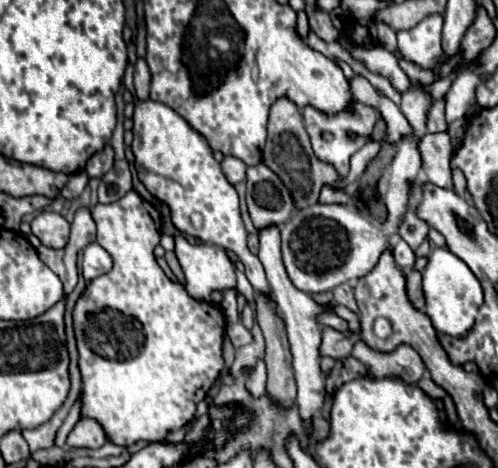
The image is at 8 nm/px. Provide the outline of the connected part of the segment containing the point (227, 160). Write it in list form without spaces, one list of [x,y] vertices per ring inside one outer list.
[[[224,156],[224,160],[220,162],[220,168],[222,168],[222,172],[230,184],[238,184],[246,178],[246,164],[240,162],[238,158]]]

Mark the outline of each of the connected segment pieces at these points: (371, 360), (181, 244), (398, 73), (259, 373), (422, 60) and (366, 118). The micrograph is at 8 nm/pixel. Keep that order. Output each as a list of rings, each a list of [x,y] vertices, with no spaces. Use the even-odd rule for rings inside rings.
[[[360,340],[352,354],[370,368],[372,378],[400,376],[402,380],[416,384],[424,374],[424,362],[420,354],[408,344],[400,344],[392,352],[374,352]]]
[[[176,236],[174,238],[176,246],[174,246],[174,254],[182,266],[184,272],[184,290],[194,298],[194,300],[204,300],[210,302],[212,292],[220,290],[228,290],[236,286],[236,272],[235,265],[230,262],[230,258],[226,256],[224,248],[220,246],[212,246],[212,244],[190,244],[184,236]]]
[[[352,46],[350,50],[352,50],[354,58],[364,60],[366,66],[372,72],[378,72],[378,74],[388,76],[398,92],[404,92],[410,86],[410,80],[402,72],[402,68],[398,66],[396,56],[390,54],[388,50],[384,50],[384,48],[360,48],[360,46]]]
[[[258,359],[256,368],[246,382],[246,388],[254,398],[265,393],[267,380],[267,369],[263,359]]]
[[[430,14],[428,18],[424,18],[424,22],[416,24],[414,28],[398,32],[398,52],[406,60],[412,60],[424,68],[432,68],[440,76],[448,76],[460,60],[456,56],[452,60],[440,62],[442,22],[444,22],[444,18],[440,14]]]
[[[352,100],[352,102],[346,106],[346,110],[338,112],[338,114],[324,114],[324,112],[312,108],[312,106],[306,106],[304,112],[302,112],[302,116],[304,116],[306,130],[308,130],[310,138],[312,138],[312,150],[314,150],[314,154],[316,154],[322,162],[332,164],[332,166],[336,168],[338,176],[344,178],[344,176],[348,174],[348,170],[350,170],[350,156],[352,156],[356,150],[360,150],[360,148],[362,148],[362,140],[372,134],[372,128],[374,128],[374,124],[376,124],[376,110],[374,110],[372,106],[366,106],[366,104],[360,104],[360,102]],[[348,132],[358,134],[358,138],[348,138]]]

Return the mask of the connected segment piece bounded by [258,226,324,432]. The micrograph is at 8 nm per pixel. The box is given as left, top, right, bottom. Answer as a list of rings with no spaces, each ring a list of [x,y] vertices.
[[[276,226],[266,228],[260,232],[260,252],[258,258],[266,270],[268,282],[272,286],[272,294],[276,300],[278,310],[284,316],[286,322],[286,332],[288,332],[288,340],[290,340],[290,350],[294,356],[294,376],[296,376],[296,384],[298,384],[298,410],[300,410],[300,418],[302,424],[306,428],[306,432],[310,432],[310,418],[314,412],[318,412],[322,408],[324,402],[324,374],[320,370],[320,326],[316,324],[316,316],[322,314],[324,310],[320,308],[320,304],[316,304],[310,296],[306,296],[302,290],[298,290],[288,274],[286,268],[282,264],[282,254],[280,254],[280,232]]]

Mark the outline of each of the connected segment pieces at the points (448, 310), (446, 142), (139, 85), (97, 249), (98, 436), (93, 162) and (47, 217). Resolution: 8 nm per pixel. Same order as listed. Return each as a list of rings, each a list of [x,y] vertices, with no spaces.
[[[434,248],[428,254],[428,262],[422,270],[422,294],[426,300],[426,316],[432,326],[446,336],[466,338],[474,326],[478,308],[482,306],[482,286],[472,270],[450,250]]]
[[[446,132],[440,134],[426,134],[420,142],[420,154],[424,160],[424,174],[426,178],[440,188],[454,188],[452,184],[452,168],[450,158],[452,146],[450,136]]]
[[[138,58],[136,62],[136,72],[134,72],[134,86],[136,86],[136,96],[140,100],[148,98],[148,90],[150,90],[150,70],[144,58]]]
[[[88,244],[82,252],[82,276],[86,282],[106,274],[112,268],[110,254],[100,244]]]
[[[82,418],[68,434],[66,444],[70,448],[100,448],[106,444],[106,434],[96,420]]]
[[[108,144],[104,146],[104,150],[92,154],[92,158],[88,160],[88,166],[84,168],[88,172],[90,178],[102,178],[114,164],[114,148]]]
[[[42,212],[32,220],[32,234],[48,248],[64,248],[70,234],[70,224],[56,212]]]

